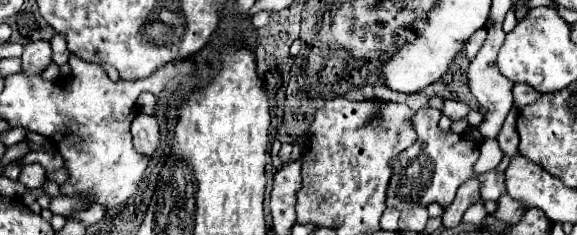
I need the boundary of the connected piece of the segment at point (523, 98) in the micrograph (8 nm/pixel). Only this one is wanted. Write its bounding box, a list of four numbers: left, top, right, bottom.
[512,84,542,110]

